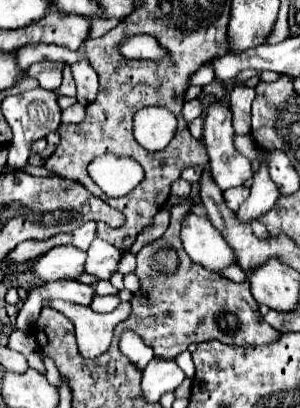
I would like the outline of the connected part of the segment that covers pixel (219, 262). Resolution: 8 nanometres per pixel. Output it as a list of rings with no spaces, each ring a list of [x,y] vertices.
[[[189,212],[181,222],[181,242],[189,258],[211,272],[221,272],[229,264],[235,264],[233,250],[207,216]]]

